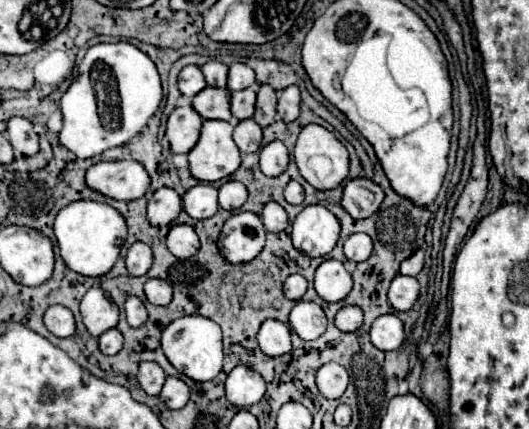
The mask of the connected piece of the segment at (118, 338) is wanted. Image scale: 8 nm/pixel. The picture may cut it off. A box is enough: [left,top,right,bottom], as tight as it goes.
[99,329,123,355]

